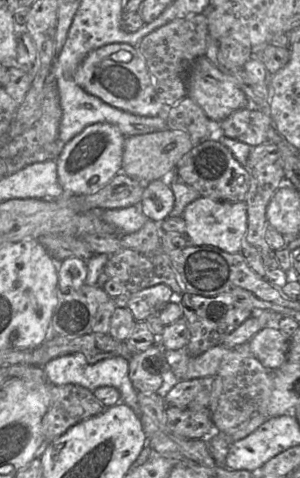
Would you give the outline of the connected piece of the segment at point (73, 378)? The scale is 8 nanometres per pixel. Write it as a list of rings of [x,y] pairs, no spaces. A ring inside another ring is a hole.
[[[74,353],[48,361],[42,369],[52,385],[76,384],[94,391],[103,386],[116,388],[121,394],[121,402],[129,406],[140,417],[137,391],[129,378],[129,360],[116,356],[89,364],[82,353]]]

